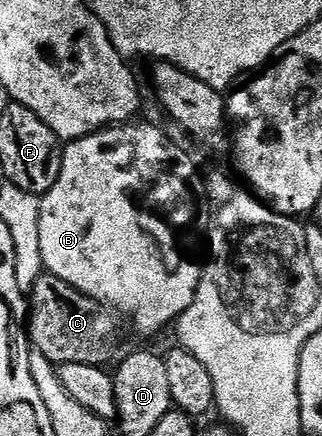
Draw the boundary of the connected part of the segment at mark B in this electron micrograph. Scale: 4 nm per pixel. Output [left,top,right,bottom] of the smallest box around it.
[38,121,210,335]

